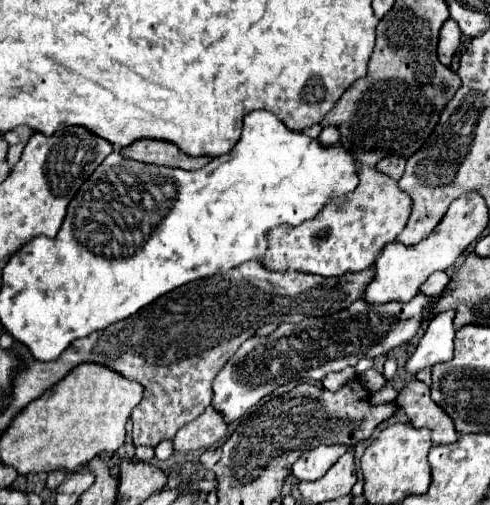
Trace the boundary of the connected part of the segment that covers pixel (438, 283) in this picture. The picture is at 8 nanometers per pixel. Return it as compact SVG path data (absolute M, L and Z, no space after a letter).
M435 272L435 274L431 274L429 276L429 280L421 286L421 292L423 294L427 294L427 296L437 296L437 294L441 294L443 292L443 288L445 288L445 284L449 282L449 274L447 272Z

